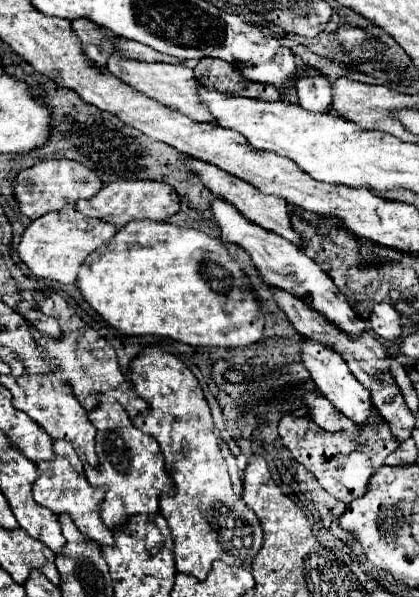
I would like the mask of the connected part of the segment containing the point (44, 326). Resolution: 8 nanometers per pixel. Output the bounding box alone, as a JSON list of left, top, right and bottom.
[34,317,61,337]

